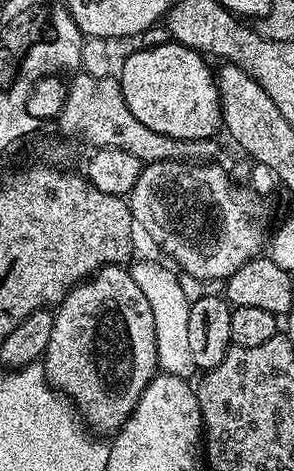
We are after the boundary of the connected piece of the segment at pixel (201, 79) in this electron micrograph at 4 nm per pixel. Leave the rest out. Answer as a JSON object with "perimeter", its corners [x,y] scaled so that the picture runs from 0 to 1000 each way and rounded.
{"perimeter":[[[588,85],[551,98],[503,100],[459,108],[435,119],[422,136],[408,172],[415,202],[463,255],[476,263],[517,272],[517,280],[544,280],[558,289],[585,289],[609,297],[724,295],[738,276],[759,274],[752,208],[741,202],[741,178],[731,151],[697,121],[667,106],[646,106]]]}

